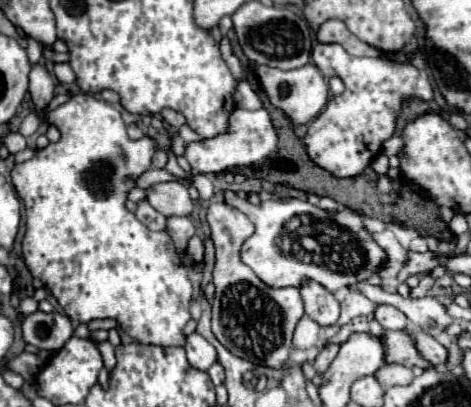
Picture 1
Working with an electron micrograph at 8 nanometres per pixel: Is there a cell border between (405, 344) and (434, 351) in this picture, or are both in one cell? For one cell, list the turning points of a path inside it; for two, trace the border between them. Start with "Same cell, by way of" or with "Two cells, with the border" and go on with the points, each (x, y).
Two cells, with the border (414, 334), (415, 345), (418, 346), (418, 350), (421, 354), (421, 357), (424, 357), (429, 362), (430, 366)

